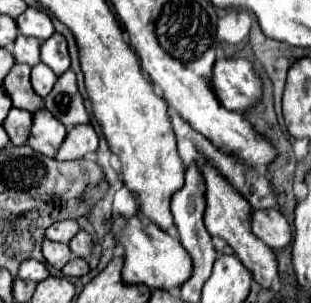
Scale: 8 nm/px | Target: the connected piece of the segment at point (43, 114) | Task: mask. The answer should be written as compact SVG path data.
M41 108L41 112L33 114L33 126L27 146L31 146L35 152L41 152L43 156L53 156L65 134L67 128L49 110Z

